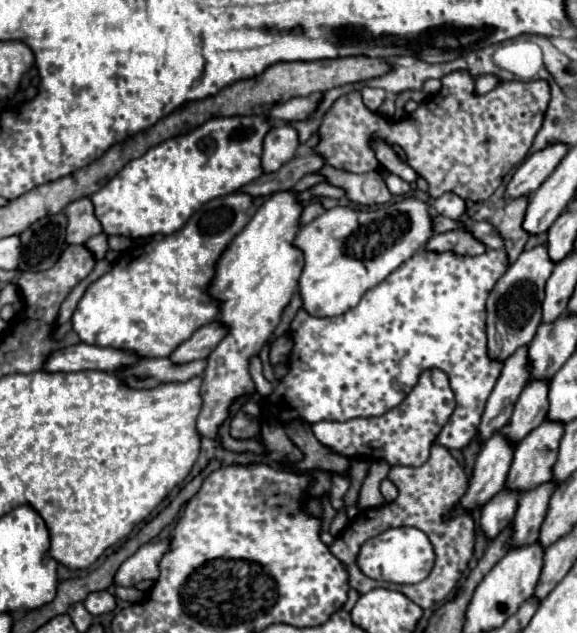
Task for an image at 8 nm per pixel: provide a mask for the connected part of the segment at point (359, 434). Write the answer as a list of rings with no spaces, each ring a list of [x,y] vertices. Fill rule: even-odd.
[[[425,370],[409,392],[409,396],[393,410],[375,418],[355,418],[349,422],[317,422],[313,424],[315,438],[339,456],[355,460],[387,460],[391,466],[421,466],[429,458],[429,448],[441,428],[455,410],[455,396],[449,388],[447,374],[441,370]]]

